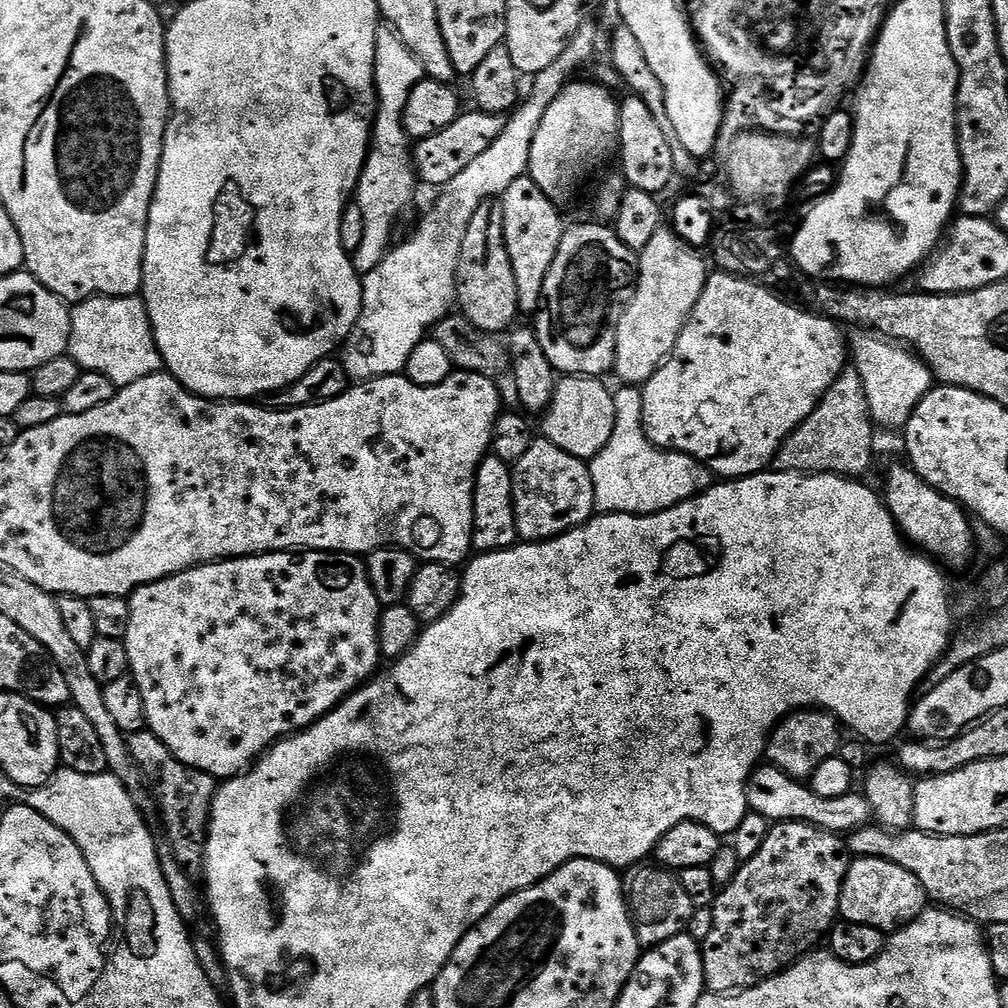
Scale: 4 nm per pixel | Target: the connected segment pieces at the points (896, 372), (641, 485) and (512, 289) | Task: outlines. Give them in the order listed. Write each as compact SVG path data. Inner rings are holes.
M856 330L850 336L850 360L858 370L873 425L884 430L903 430L918 402L934 387L927 364L907 347L886 340L875 332Z
M620 386L615 389L616 425L610 442L590 461L588 469L594 482L596 507L601 513L621 512L631 516L649 516L670 510L699 492L711 488L713 473L702 461L681 452L670 452L651 444L644 432L641 389Z
M499 199L483 200L478 210L474 210L474 218L470 218L456 263L455 303L462 315L480 332L507 333L517 323L516 316L521 315L518 286L514 283L514 266L506 250L506 234Z

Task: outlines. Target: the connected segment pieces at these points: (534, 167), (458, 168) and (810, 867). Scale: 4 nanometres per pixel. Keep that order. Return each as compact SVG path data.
M569 82L550 102L534 142L530 146L527 175L538 182L538 190L558 206L576 192L576 183L596 172L608 159L613 159L620 142L620 105L607 87L598 82L576 84Z
M479 110L465 111L454 123L446 126L446 130L438 130L438 134L430 134L425 140L415 141L412 149L412 162L416 165L416 175L421 181L433 184L436 190L443 189L450 183L474 158L478 158L502 134L506 123L504 116L486 114Z
M782 820L773 823L766 834L766 842L762 842L762 847L758 849L758 854L754 854L754 858L741 863L738 874L734 874L732 881L719 889L716 901L711 906L714 914L714 926L710 929L710 938L706 938L702 942L705 989L710 992L731 994L740 992L743 988L753 988L754 985L769 980L775 973L784 971L785 968L795 964L797 960L809 955L819 945L816 943L819 940L821 943L832 931L832 926L840 915L840 895L842 894L844 879L848 873L849 863L850 853L847 843L837 833L827 832L825 828L819 828L817 824L807 824L797 820Z

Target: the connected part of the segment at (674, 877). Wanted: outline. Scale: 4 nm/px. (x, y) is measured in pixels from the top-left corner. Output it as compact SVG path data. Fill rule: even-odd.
M641 862L632 865L623 873L624 901L632 915L632 925L641 949L657 948L667 939L686 932L692 917L692 903L682 890L682 882L675 871L661 868L655 862Z

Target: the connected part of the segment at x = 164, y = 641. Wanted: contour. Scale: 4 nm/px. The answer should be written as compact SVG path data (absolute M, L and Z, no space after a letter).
M269 552L259 556L241 556L210 564L188 568L176 576L168 576L154 584L144 584L131 593L130 630L124 635L130 675L142 690L142 702L146 706L147 731L152 732L186 766L202 770L216 777L217 781L231 780L252 767L272 745L285 736L295 736L327 712L332 712L357 688L369 683L377 675L382 664L378 630L382 606L368 581L368 569L359 555L347 552Z

